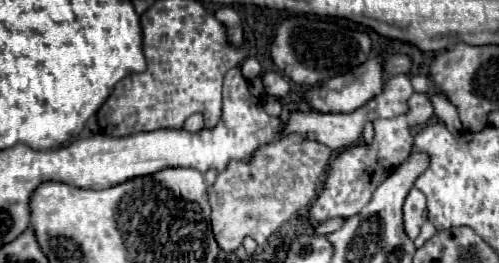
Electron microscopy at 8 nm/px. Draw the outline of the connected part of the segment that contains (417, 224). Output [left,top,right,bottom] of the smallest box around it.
[403,188,427,240]

